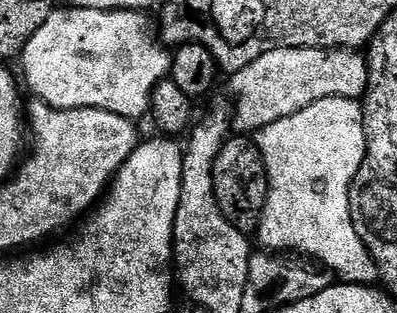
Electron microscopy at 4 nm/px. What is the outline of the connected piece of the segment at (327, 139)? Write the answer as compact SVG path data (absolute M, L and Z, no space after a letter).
M324 98L320 102L312 102L312 106L288 118L280 118L280 122L272 122L272 126L257 133L256 139L266 163L270 183L262 225L256 233L256 240L262 243L259 245L266 250L295 248L319 260L314 262L333 273L339 281L377 285L378 267L374 265L360 234L356 234L356 226L352 226L350 217L350 187L366 157L366 127L362 121L361 103L348 98Z

